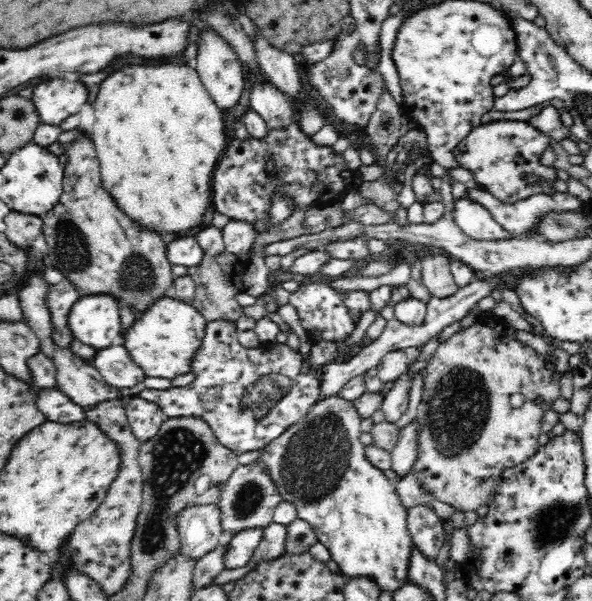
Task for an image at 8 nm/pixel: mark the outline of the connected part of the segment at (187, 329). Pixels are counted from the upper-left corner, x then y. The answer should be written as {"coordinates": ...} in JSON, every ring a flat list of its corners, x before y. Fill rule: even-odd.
{"coordinates":[[165,296,143,312,122,338,131,359,147,377,172,380,192,371,192,361,202,344,207,323,195,306]]}

